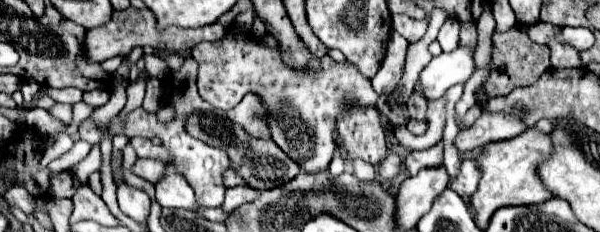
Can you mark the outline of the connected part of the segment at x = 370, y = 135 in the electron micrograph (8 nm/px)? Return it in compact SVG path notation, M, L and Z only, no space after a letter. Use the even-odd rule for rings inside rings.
M376 107L348 109L338 117L338 143L350 159L362 159L378 165L386 157L384 129Z

